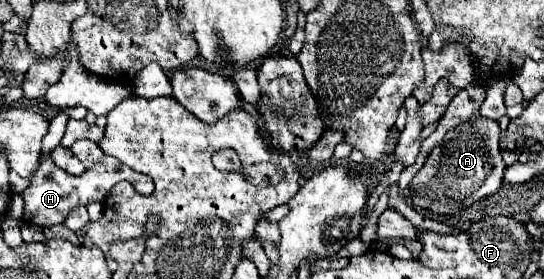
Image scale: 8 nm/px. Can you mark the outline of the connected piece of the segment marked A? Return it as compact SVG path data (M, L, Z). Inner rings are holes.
M476 116L472 122L448 132L444 142L434 148L408 186L412 206L432 210L440 216L454 216L464 208L470 208L474 202L494 194L502 184L506 168L502 154L496 148L496 136L500 136L498 122L482 116Z

